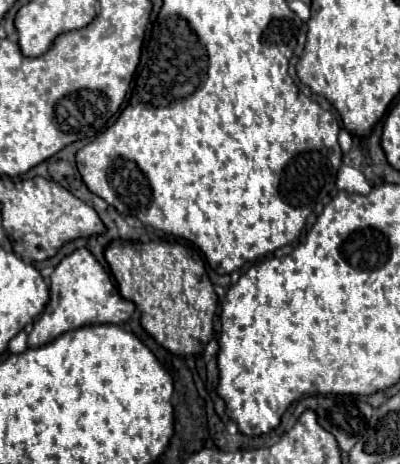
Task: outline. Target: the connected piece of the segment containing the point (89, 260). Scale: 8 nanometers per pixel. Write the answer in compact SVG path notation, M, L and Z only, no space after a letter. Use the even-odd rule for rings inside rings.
M79 248L73 254L65 256L59 262L59 266L53 270L51 298L29 334L29 348L39 348L39 346L55 340L57 336L61 336L69 330L83 328L83 326L125 324L131 318L133 310L135 310L133 302L121 298L111 276L97 262L97 258L87 248Z

